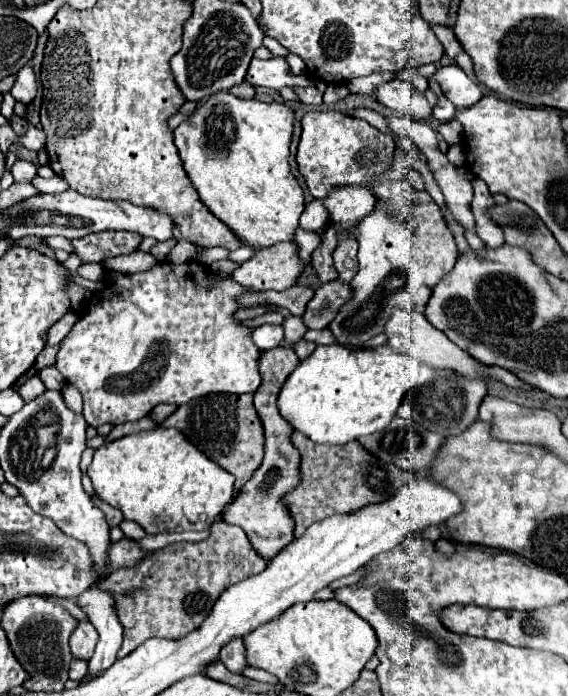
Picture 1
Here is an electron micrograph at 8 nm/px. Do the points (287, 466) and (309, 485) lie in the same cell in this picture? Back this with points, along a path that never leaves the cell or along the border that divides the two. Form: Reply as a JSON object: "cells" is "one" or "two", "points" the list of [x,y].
{"cells":"two","points":[[291,439],[292,446],[297,448],[300,453],[299,471],[301,480],[294,489],[291,489],[291,492],[288,492],[282,498]]}

